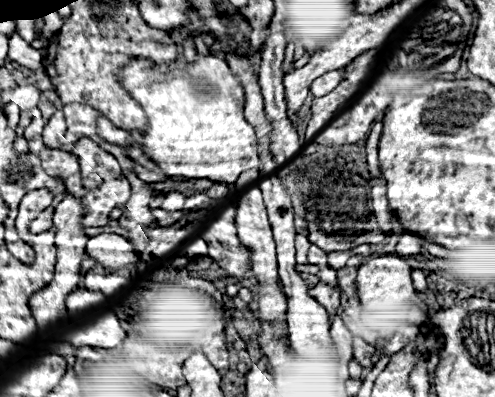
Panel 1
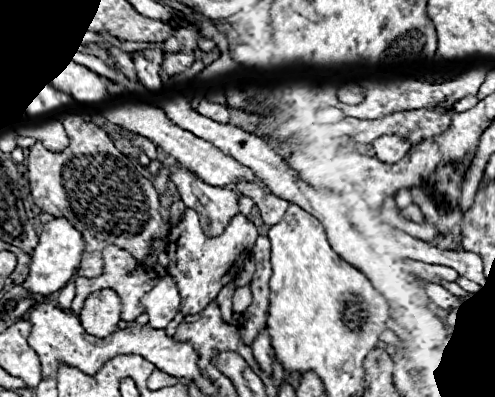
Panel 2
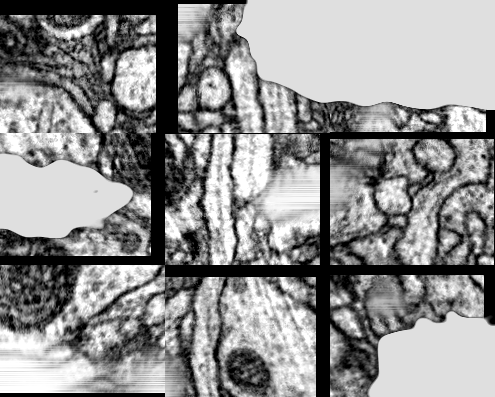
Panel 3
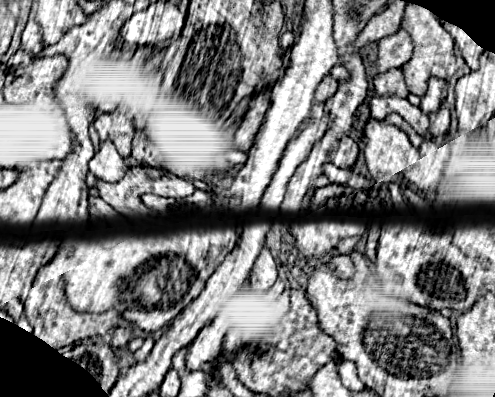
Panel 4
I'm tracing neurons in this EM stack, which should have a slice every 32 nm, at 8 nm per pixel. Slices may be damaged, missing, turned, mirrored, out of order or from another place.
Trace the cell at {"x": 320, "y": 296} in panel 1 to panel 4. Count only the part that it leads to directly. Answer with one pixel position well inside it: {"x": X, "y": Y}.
{"x": 346, "y": 153}

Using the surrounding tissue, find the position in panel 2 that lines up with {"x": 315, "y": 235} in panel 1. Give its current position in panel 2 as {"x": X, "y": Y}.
{"x": 235, "y": 101}

